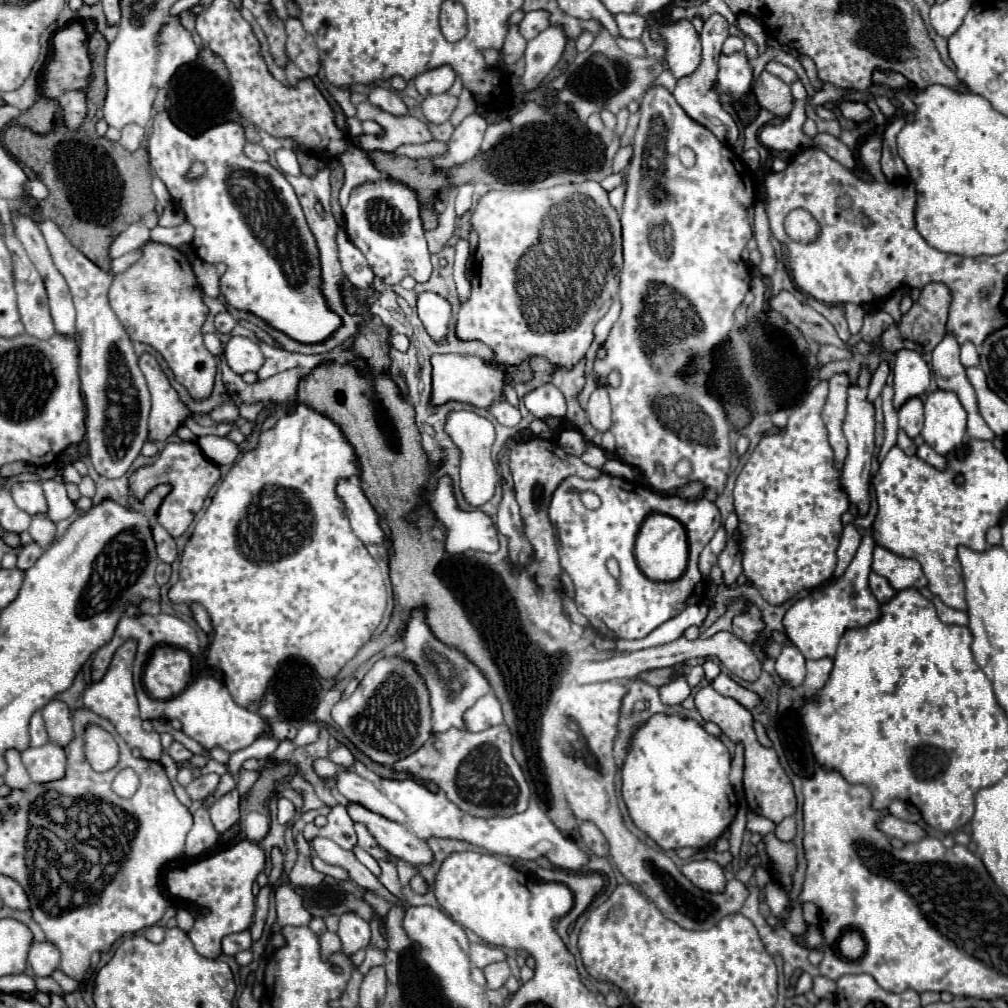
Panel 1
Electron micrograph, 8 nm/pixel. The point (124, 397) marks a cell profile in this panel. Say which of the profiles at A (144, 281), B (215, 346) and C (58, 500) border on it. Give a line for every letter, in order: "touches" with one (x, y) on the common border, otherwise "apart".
A: touches (114, 310)
B: apart
C: apart

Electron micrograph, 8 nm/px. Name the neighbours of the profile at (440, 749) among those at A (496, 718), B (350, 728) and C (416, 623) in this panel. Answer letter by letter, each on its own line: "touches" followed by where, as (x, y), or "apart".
A: touches (483, 729)
B: touches (414, 752)
C: touches (449, 729)

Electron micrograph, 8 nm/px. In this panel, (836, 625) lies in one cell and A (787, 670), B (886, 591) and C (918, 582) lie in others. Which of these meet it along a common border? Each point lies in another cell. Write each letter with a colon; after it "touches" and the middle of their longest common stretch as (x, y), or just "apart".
A: touches (799, 651)
B: touches (870, 589)
C: touches (872, 557)

